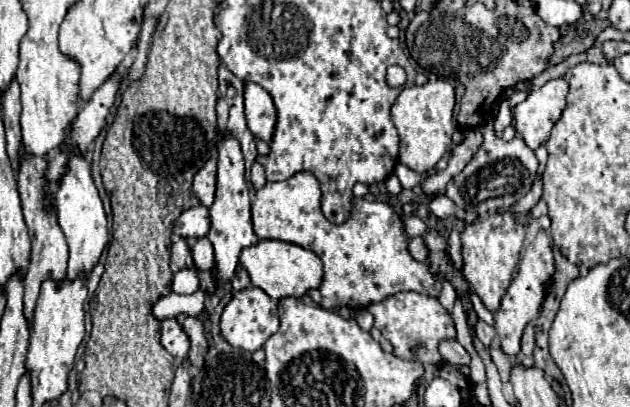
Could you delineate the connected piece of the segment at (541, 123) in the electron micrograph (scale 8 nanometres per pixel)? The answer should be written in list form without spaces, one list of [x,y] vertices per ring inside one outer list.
[[[552,79],[540,89],[528,93],[526,101],[514,107],[514,127],[530,149],[538,149],[550,137],[554,123],[564,111],[568,83]]]

